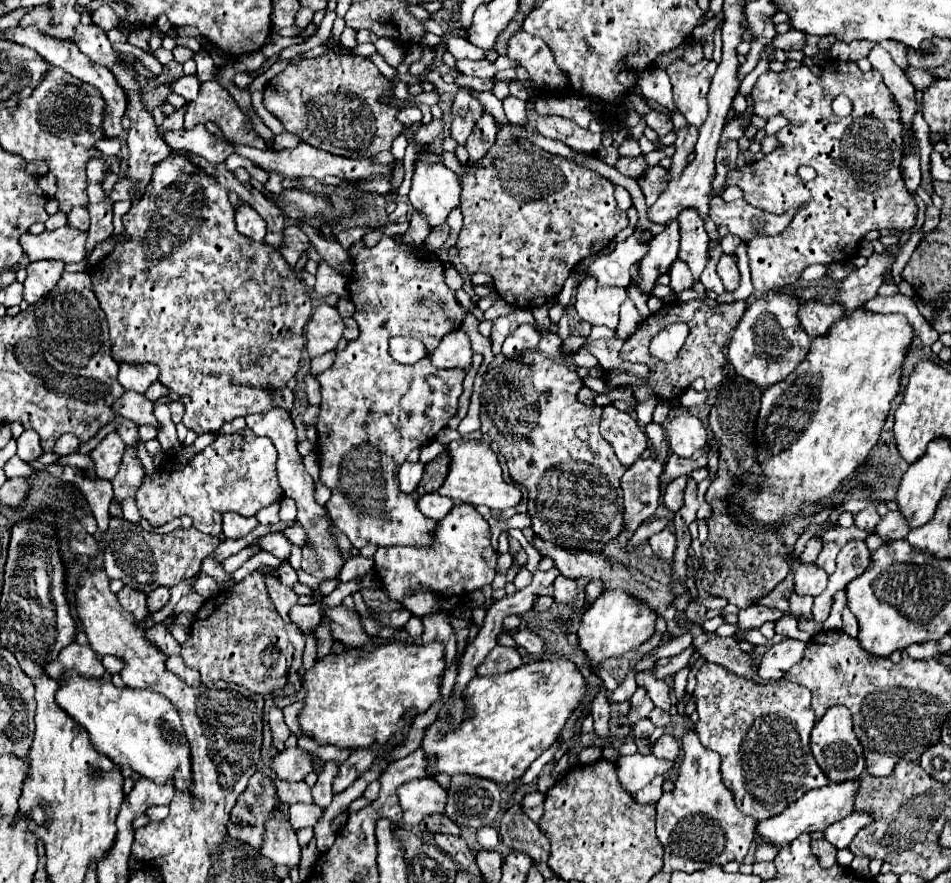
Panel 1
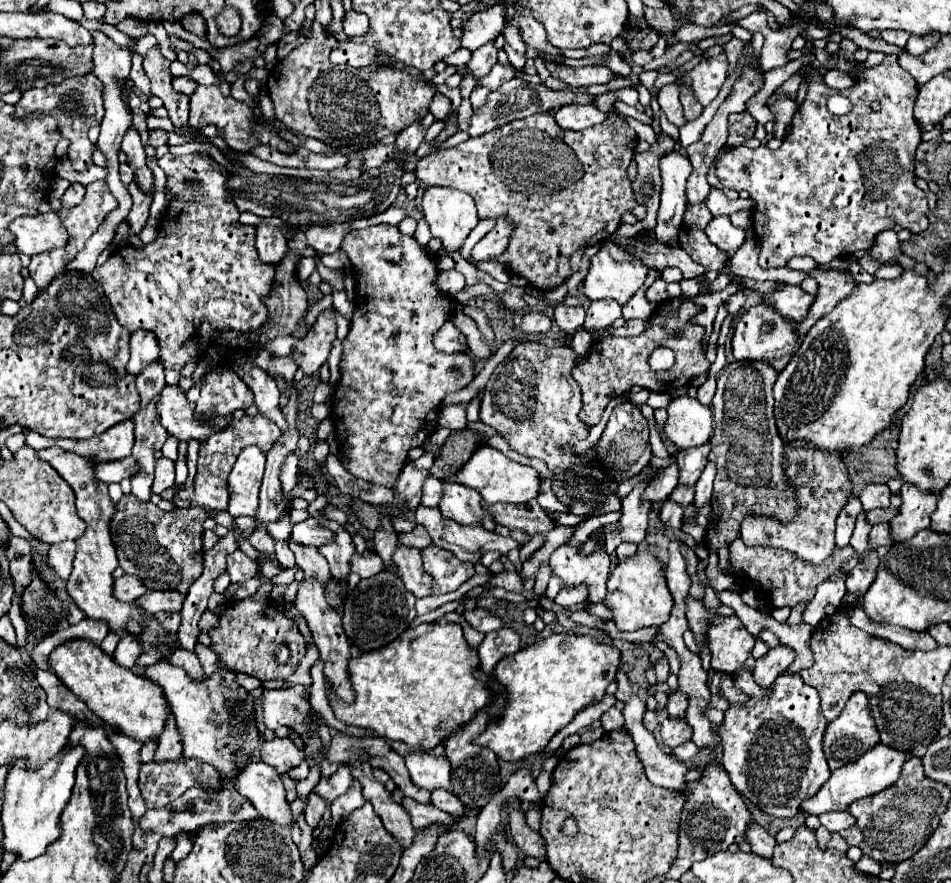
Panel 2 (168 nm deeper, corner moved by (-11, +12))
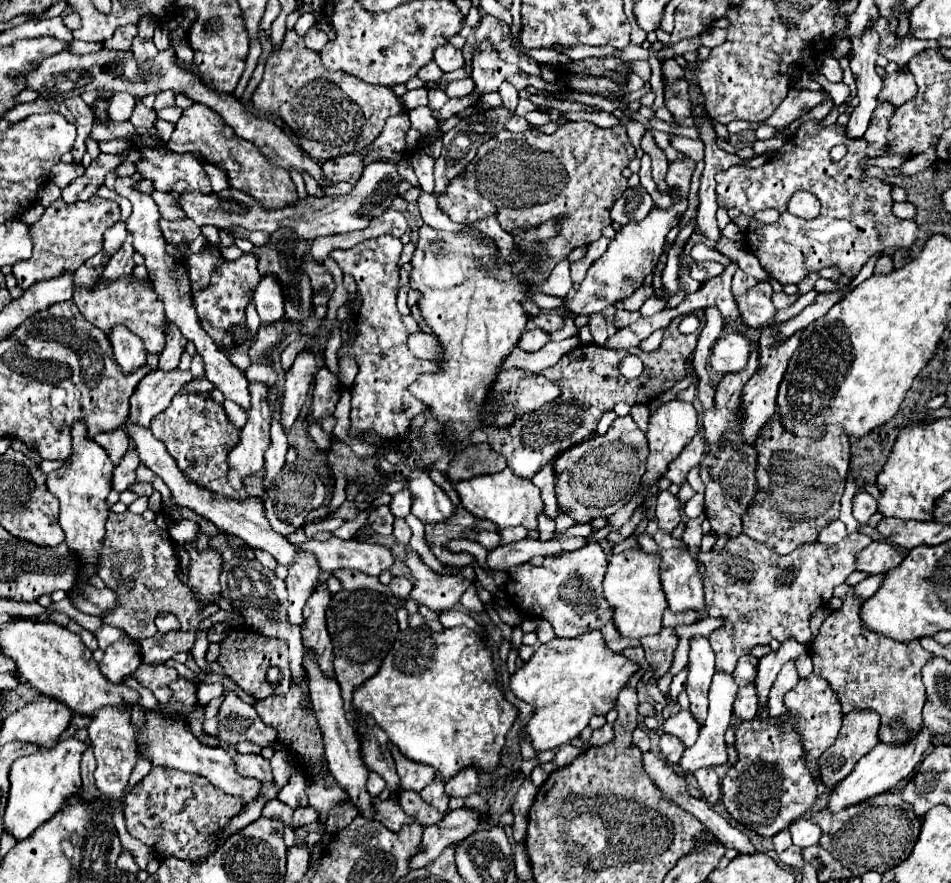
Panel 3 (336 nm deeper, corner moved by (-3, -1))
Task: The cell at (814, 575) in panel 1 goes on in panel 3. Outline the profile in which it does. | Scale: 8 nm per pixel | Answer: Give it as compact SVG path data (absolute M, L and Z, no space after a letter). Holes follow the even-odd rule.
M775 414L759 432L755 440L755 450L759 452L757 460L757 494L751 500L747 512L741 516L743 532L769 548L773 548L779 554L787 554L799 544L807 544L817 538L819 530L831 524L839 516L839 500L843 494L843 484L847 480L849 472L849 436L839 424L823 424L825 432L819 440L811 440L805 436L795 436L793 432L785 430L781 424L781 414Z

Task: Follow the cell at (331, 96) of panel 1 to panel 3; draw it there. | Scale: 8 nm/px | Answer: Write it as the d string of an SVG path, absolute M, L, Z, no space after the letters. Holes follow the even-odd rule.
M287 30L281 46L269 54L263 80L251 100L259 112L273 112L281 116L295 132L297 144L315 162L365 148L371 140L375 140L375 136L379 136L387 116L405 112L401 108L401 98L395 96L391 88L363 84L363 80L355 80L355 76L325 70L319 54L305 48L303 38L297 36L295 30Z

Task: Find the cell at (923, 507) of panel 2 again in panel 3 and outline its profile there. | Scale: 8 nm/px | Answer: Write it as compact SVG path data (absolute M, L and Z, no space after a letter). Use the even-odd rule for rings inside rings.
M873 542L855 556L855 570L869 576L887 574L901 564L901 554L885 542Z

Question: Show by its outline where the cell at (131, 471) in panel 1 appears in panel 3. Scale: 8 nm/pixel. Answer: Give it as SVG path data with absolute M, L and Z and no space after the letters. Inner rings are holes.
M179 368L175 370L155 370L149 372L135 388L131 396L131 408L129 408L129 418L135 420L135 424L149 426L151 418L163 412L171 398L179 394L185 384L189 384L193 378L191 372L183 372Z

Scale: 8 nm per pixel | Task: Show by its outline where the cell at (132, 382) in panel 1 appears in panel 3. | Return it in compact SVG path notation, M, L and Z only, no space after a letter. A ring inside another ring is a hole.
M119 324L119 326L111 328L107 338L111 342L113 356L115 356L115 360L123 372L133 372L145 364L147 352L143 348L143 342L133 332L129 332L127 328L123 328Z

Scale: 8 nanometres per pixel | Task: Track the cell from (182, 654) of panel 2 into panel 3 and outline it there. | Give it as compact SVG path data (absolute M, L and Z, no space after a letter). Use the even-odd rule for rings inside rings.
M153 662L153 664L141 664L133 674L129 674L131 678L135 678L139 684L143 684L145 688L149 688L153 692L153 696L165 704L171 698L171 688L169 682L179 676L175 668L169 668L161 662Z

